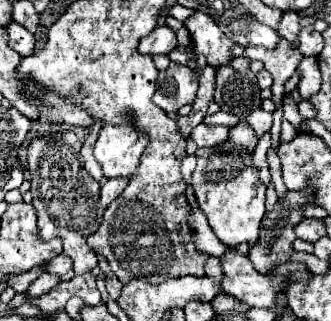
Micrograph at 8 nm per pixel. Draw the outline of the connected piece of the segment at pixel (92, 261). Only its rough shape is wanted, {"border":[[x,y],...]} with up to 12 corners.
{"border":[[70,130],[26,146],[38,234],[90,272],[100,186]]}

